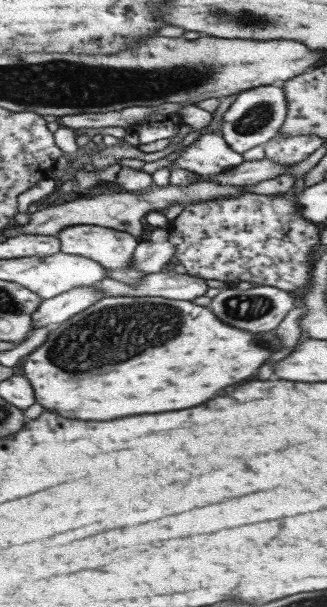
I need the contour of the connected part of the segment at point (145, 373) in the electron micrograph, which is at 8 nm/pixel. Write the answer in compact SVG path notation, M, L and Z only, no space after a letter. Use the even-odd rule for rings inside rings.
M141 296L141 297L106 297L102 300L98 300L96 304L90 306L90 308L73 315L72 318L66 320L62 324L56 325L48 334L46 340L38 347L35 348L24 361L24 377L30 381L34 390L34 396L36 396L36 402L46 408L46 410L54 410L58 412L60 416L64 418L70 418L70 420L116 420L116 418L122 418L122 412L126 412L126 416L134 416L134 414L148 414L148 412L162 412L162 410L182 410L182 408L192 408L192 406L198 406L206 400L210 400L212 396L216 396L216 392L220 388L226 388L226 386L232 386L232 384L238 384L246 378L250 378L254 372L256 372L256 366L260 368L264 364L264 360L270 358L272 352L280 350L280 342L276 338L274 332L264 332L264 334L248 334L248 332L242 332L238 328L232 328L232 326L226 326L224 322L220 322L212 312L210 307L199 306L192 301L187 300L172 300L171 298ZM142 354L148 354L146 358L150 360L144 360L144 362L150 362L150 364L140 364L138 358ZM112 374L112 380L124 380L122 384L126 386L116 386L114 394L116 396L114 400L116 402L80 402L82 408L68 408L68 404L64 404L62 400L64 398L70 398L70 392L74 392L74 382L80 378L80 380L86 380L88 376L108 376Z

